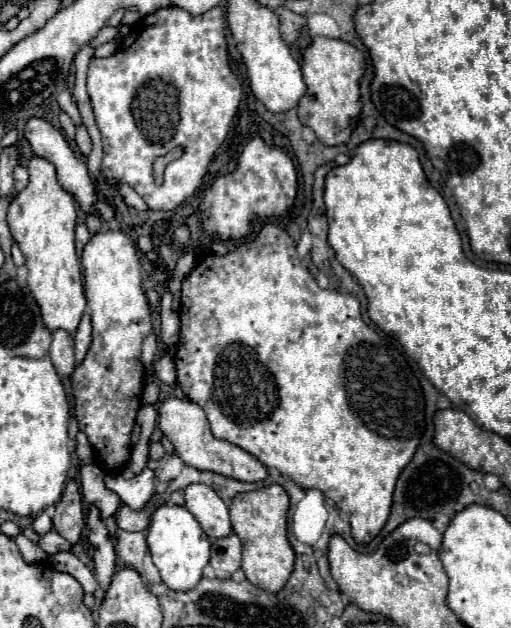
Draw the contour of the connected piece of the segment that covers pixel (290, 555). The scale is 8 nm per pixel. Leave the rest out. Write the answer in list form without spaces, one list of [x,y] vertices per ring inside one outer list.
[[[280,484],[264,486],[262,490],[236,494],[228,506],[232,530],[242,542],[242,570],[246,578],[264,588],[266,592],[278,592],[284,588],[294,566],[294,550],[286,538],[286,514],[288,494]]]

